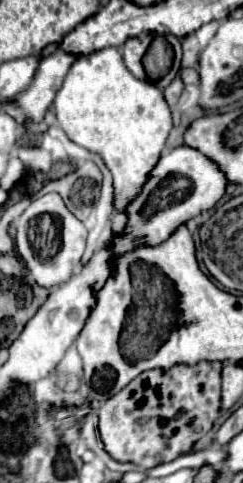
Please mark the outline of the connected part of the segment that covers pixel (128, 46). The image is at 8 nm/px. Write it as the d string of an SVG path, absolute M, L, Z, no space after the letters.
M131 38L131 40L127 40L123 44L123 60L125 60L125 66L139 80L147 80L145 70L143 70L143 64L141 64L141 58L143 58L145 50L147 50L147 46L143 44L141 38Z

